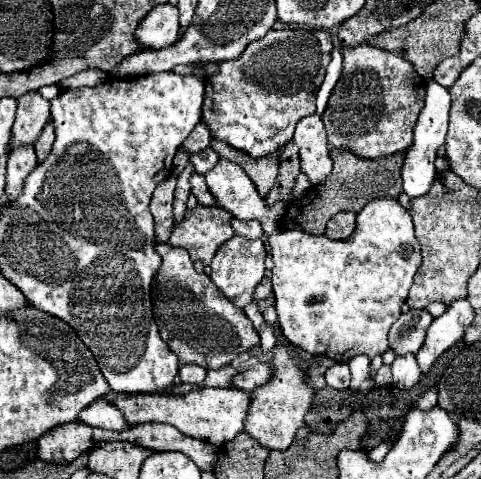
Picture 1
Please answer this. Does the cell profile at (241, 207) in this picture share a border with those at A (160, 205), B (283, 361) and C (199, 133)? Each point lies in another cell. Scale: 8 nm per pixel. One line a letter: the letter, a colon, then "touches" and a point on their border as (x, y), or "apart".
A: apart
B: apart
C: apart

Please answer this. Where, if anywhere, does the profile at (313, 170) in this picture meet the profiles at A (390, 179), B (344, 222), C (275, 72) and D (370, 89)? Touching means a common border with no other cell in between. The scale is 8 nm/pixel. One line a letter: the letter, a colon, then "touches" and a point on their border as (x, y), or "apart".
A: touches (331, 168)
B: apart
C: touches (298, 121)
D: touches (326, 131)

